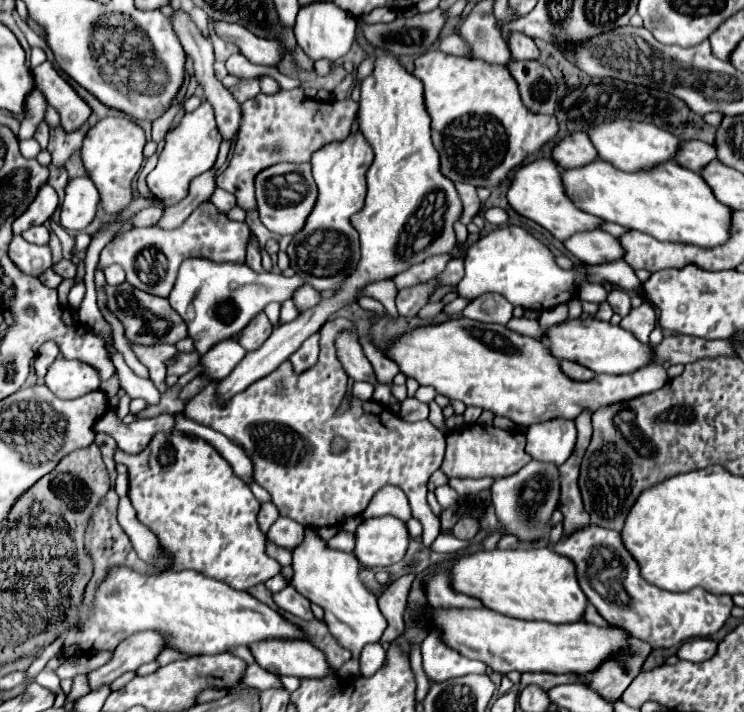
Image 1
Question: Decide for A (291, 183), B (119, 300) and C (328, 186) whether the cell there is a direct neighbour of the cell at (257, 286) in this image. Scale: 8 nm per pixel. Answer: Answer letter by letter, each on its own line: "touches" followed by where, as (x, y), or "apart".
A: apart
B: touches (179, 315)
C: touches (301, 278)

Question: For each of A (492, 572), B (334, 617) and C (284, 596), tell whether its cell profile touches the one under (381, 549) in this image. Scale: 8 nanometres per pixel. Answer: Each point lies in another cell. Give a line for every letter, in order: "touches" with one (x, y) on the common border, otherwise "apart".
A: apart
B: touches (356, 558)
C: apart

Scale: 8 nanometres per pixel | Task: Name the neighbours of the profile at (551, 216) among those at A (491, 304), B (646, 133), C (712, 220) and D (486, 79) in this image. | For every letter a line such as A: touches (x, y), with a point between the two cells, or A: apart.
A: apart
B: apart
C: touches (573, 202)
D: touches (518, 166)

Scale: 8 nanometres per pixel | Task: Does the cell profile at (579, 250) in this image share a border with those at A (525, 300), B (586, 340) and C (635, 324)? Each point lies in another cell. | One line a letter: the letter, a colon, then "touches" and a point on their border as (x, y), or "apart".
A: touches (603, 263)
B: apart
C: apart

